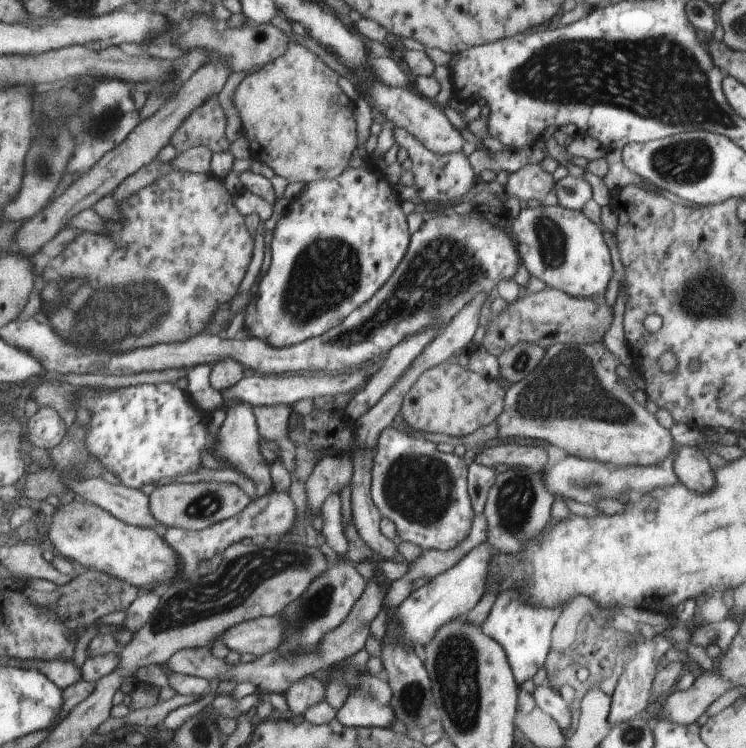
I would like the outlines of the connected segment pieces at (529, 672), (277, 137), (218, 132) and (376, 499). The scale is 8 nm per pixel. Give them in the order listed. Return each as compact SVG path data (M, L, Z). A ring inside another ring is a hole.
M505 590L496 595L489 614L480 628L485 636L493 638L503 648L518 685L529 680L539 670L539 666L543 666L545 656L549 652L549 632L553 630L553 624L559 613L559 606L539 608L533 604L525 604L519 600L517 592L511 592L511 590Z
M290 42L282 57L248 73L236 87L233 104L239 113L242 133L254 150L252 158L265 162L275 175L288 183L337 178L357 144L353 110L337 78L337 72L317 56L313 58L303 52L297 42ZM317 108L321 108L317 120L327 122L327 140L325 134L319 134L319 128L325 132L325 124L315 124Z
M216 98L197 108L171 139L171 145L178 153L201 145L213 152L229 152L227 142L227 114Z
M387 427L379 434L373 446L369 492L371 502L379 509L381 518L387 518L395 526L399 540L415 544L421 550L448 550L460 544L471 526L473 510L465 492L467 464L454 453L441 454L433 442L413 438L405 432Z

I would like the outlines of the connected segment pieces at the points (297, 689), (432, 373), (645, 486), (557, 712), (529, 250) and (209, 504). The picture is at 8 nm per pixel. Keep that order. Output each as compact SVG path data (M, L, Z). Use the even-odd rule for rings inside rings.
M305 676L293 682L283 692L287 710L292 715L303 714L307 708L324 700L322 682L313 676Z
M447 360L419 374L403 396L399 415L419 432L437 432L448 436L465 436L496 420L504 405L504 391L497 380L479 376Z
M568 454L560 462L554 464L548 471L542 472L541 480L547 492L559 500L574 500L579 504L593 504L599 498L605 496L619 496L623 492L633 494L631 500L635 500L641 490L653 490L657 486L673 486L677 480L673 480L673 462L667 458L658 465L633 464L633 466L614 466L613 464L603 464L593 462L587 458L577 458Z
M538 683L536 685L532 694L536 707L551 716L561 730L567 730L570 721L569 709L561 698L558 686L545 687Z
M528 203L512 222L517 254L529 276L541 280L547 288L557 288L572 297L597 298L613 276L611 256L601 230L581 211L563 208L558 203L543 206Z
M231 482L169 483L155 488L150 496L152 498L152 514L161 524L193 530L203 530L241 514L241 510L245 510L256 498L253 491L246 490L244 492L242 486L231 484Z

